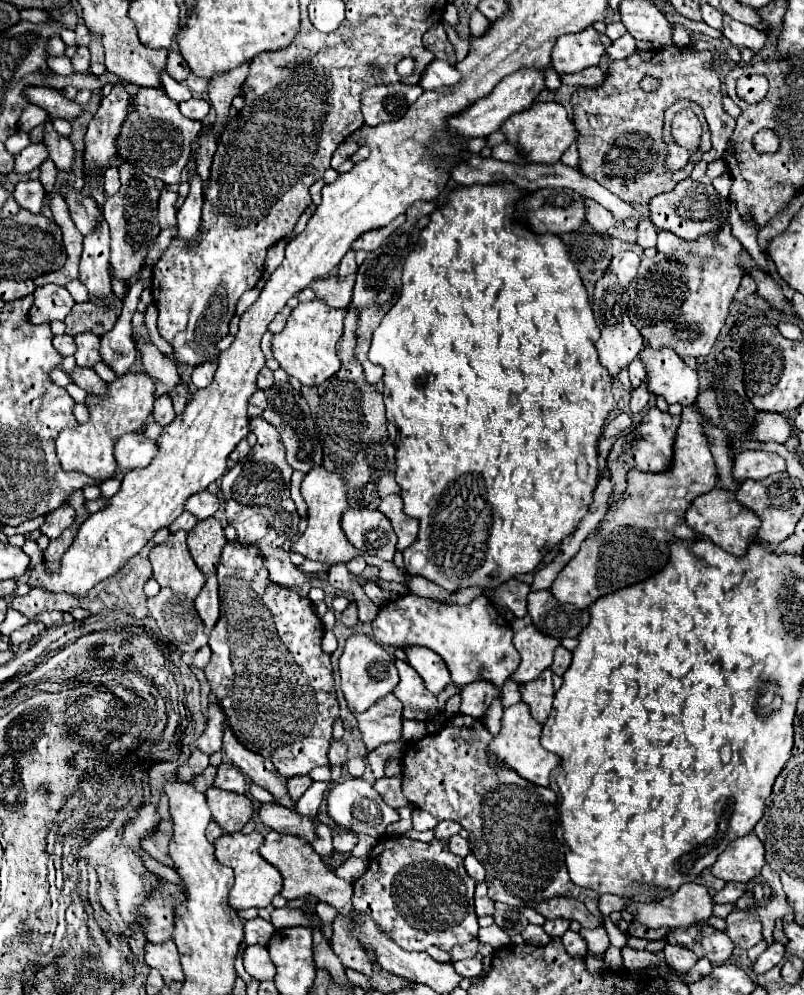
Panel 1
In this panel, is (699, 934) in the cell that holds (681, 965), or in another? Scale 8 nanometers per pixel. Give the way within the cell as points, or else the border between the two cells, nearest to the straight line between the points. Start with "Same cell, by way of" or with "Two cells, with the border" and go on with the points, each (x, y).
Two cells, with the border (665, 943), (671, 943), (672, 945), (679, 945), (688, 948), (690, 951), (693, 951), (698, 956), (698, 958)

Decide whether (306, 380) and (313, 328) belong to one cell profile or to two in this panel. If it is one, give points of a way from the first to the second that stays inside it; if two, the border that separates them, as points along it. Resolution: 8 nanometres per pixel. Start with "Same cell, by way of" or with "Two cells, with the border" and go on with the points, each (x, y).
Same cell, by way of (305, 354)

